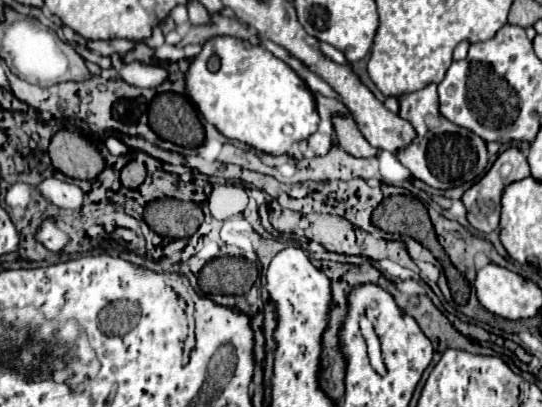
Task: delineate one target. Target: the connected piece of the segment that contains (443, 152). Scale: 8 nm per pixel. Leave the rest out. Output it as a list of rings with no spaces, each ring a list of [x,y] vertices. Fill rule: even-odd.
[[[429,83],[419,91],[401,95],[399,115],[407,119],[417,133],[407,147],[401,147],[397,151],[397,159],[411,171],[415,179],[421,179],[435,189],[449,189],[465,183],[473,185],[483,177],[489,161],[485,141],[479,139],[479,135],[475,135],[473,131],[467,131],[465,127],[459,127],[441,115],[435,83]]]

